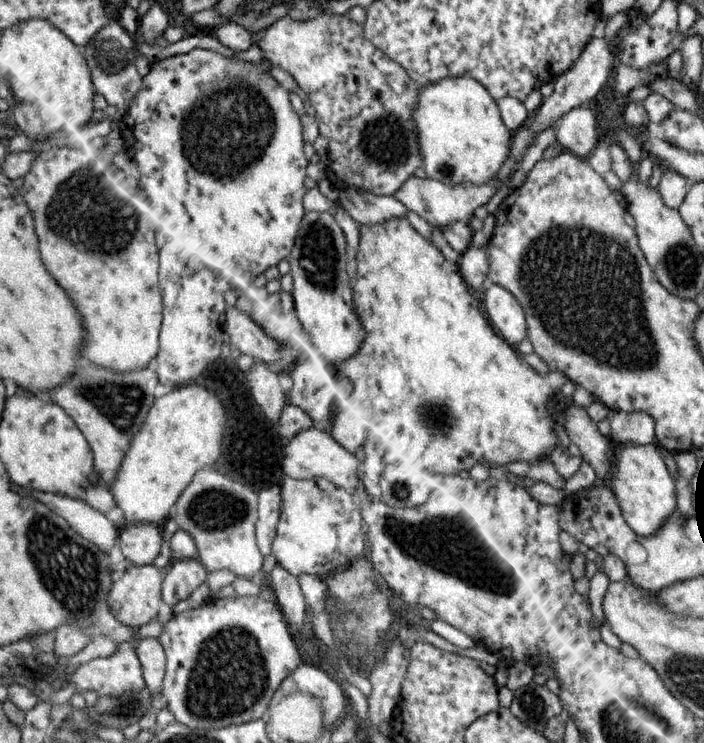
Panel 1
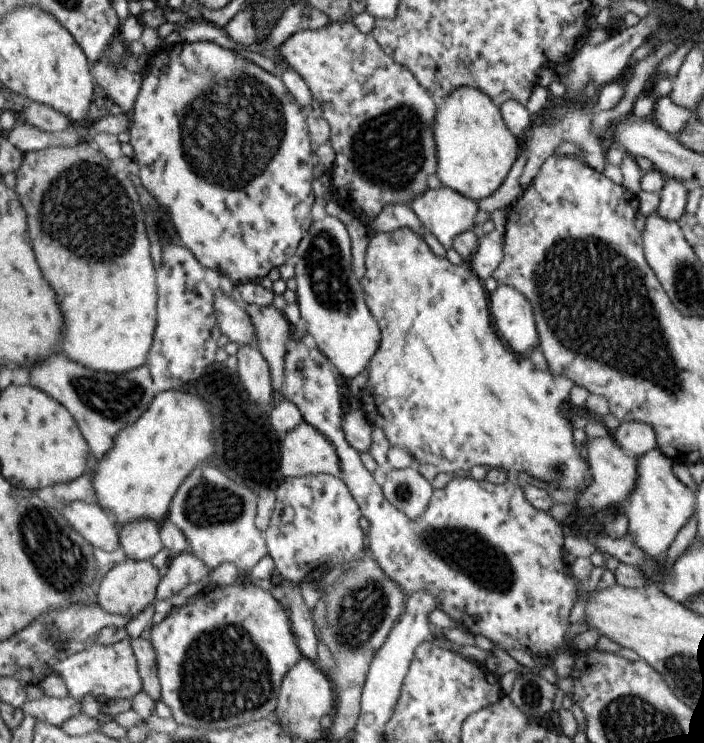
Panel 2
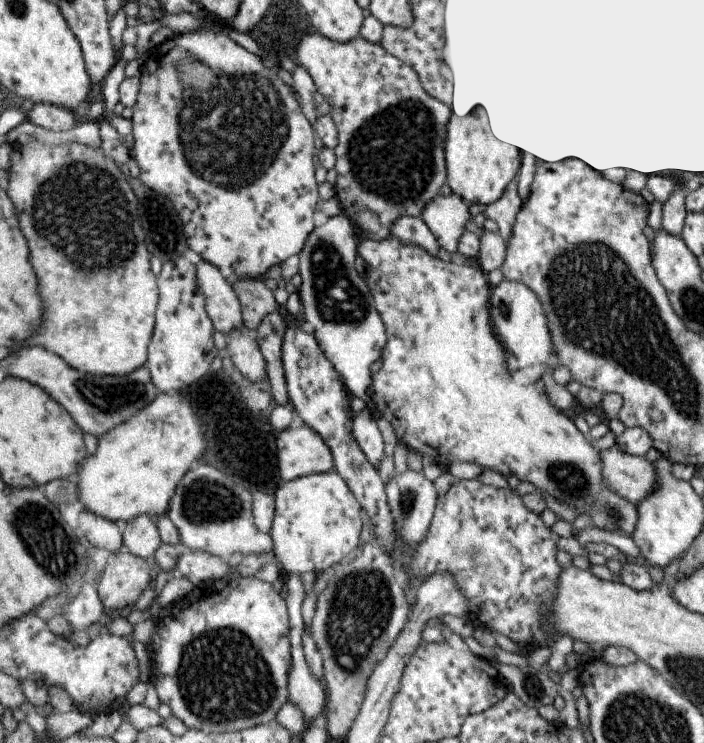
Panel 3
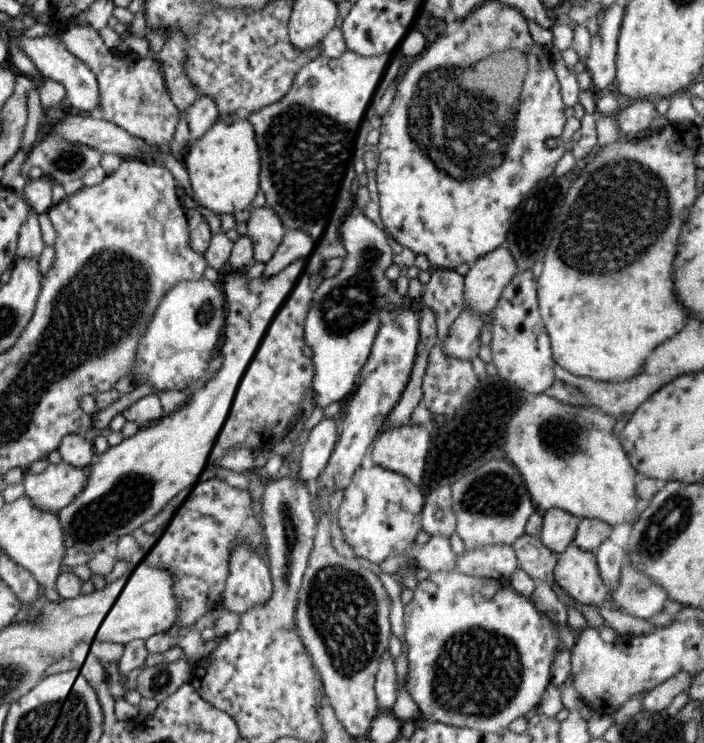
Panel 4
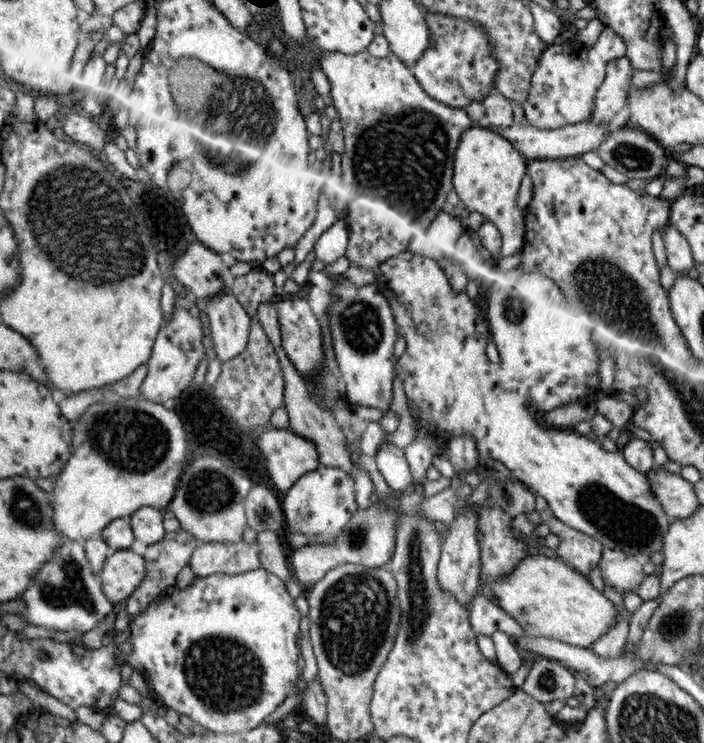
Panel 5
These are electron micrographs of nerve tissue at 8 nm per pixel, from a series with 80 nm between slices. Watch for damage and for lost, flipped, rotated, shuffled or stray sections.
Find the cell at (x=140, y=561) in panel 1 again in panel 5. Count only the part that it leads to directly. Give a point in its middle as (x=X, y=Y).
(x=147, y=525)

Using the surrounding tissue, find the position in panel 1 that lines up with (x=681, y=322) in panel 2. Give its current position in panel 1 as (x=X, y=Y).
(x=678, y=319)

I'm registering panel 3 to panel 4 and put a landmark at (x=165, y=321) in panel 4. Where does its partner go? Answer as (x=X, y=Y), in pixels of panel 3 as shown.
(x=545, y=317)

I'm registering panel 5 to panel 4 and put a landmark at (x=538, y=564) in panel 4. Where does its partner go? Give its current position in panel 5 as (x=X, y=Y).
(x=165, y=567)

